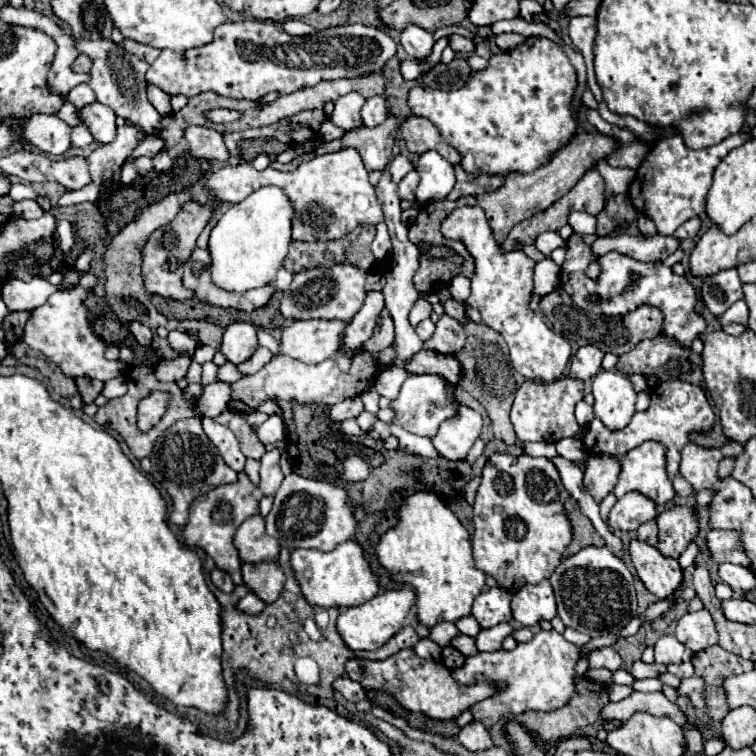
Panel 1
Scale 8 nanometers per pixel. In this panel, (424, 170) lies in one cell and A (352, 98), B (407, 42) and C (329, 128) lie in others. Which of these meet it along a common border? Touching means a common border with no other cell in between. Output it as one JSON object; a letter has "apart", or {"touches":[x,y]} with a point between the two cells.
{"A":"apart","B":"apart","C":"apart"}

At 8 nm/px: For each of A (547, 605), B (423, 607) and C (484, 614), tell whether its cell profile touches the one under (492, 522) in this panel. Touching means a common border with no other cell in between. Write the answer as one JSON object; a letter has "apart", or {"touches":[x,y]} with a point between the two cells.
{"A":{"touches":[529,584]},"B":{"touches":[474,560]},"C":{"touches":[505,589]}}

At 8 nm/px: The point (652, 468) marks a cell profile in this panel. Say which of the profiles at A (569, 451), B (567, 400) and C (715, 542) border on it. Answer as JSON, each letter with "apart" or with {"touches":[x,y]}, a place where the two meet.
{"A":"apart","B":"apart","C":"apart"}

